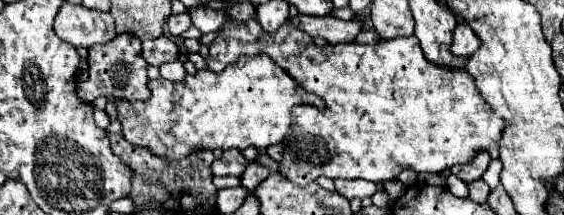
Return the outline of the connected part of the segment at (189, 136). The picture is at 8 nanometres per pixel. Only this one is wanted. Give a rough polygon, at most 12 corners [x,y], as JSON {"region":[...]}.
{"region":[[266,54],[116,100],[168,160],[268,148],[306,94]]}

